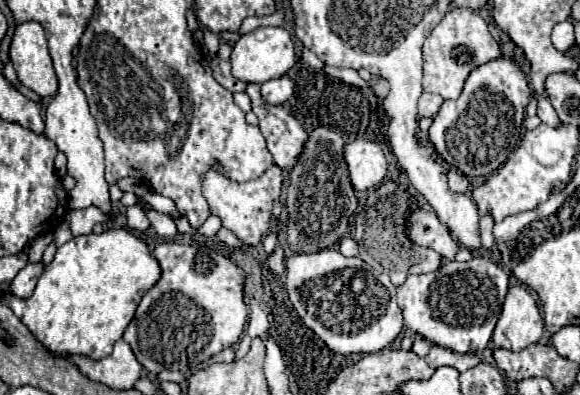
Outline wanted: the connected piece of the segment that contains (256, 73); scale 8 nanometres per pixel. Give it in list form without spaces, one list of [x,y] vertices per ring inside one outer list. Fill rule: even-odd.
[[[259,26],[249,34],[243,34],[231,52],[231,74],[243,82],[255,82],[255,84],[263,84],[271,78],[279,78],[283,74],[287,74],[287,70],[295,64],[295,50],[293,50],[293,42],[287,30],[283,28],[265,28]]]

